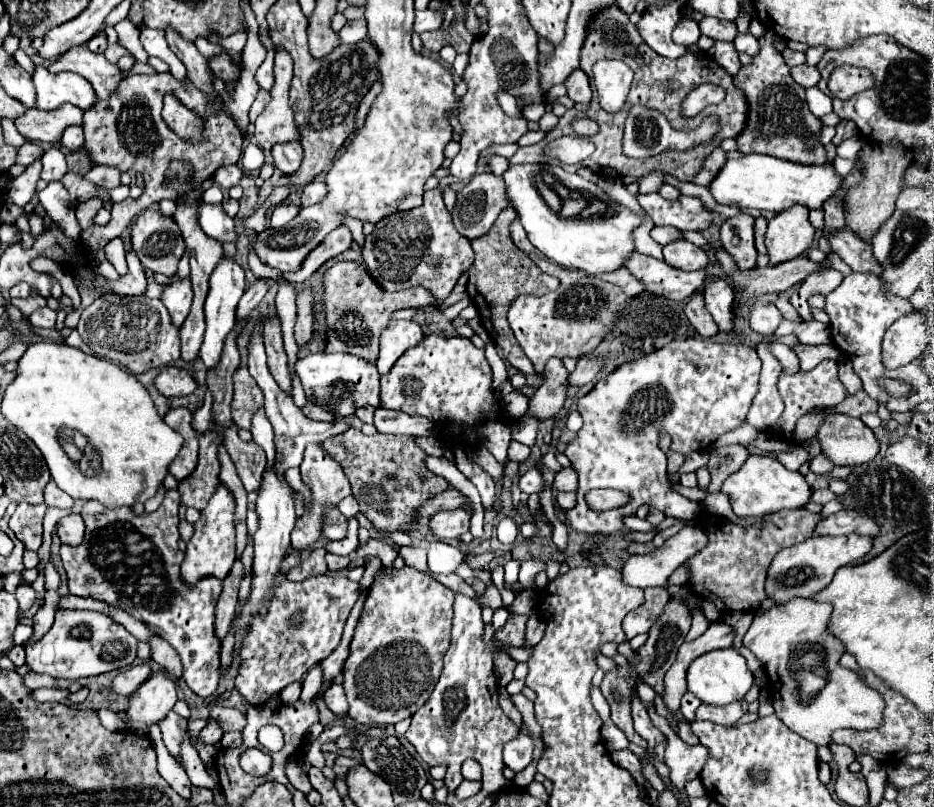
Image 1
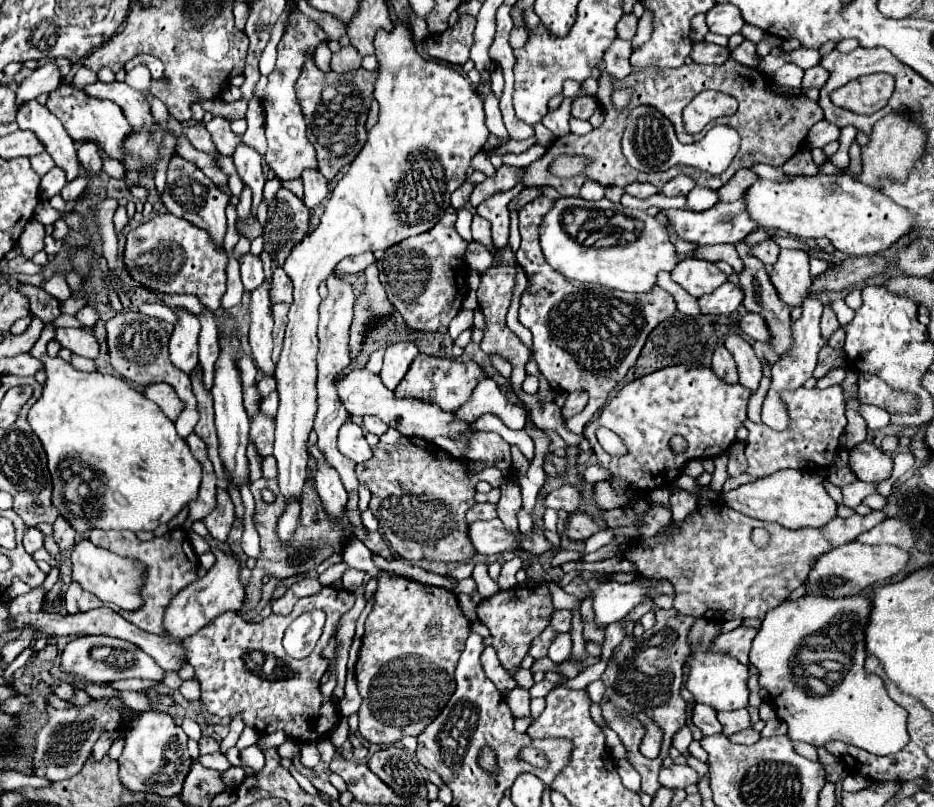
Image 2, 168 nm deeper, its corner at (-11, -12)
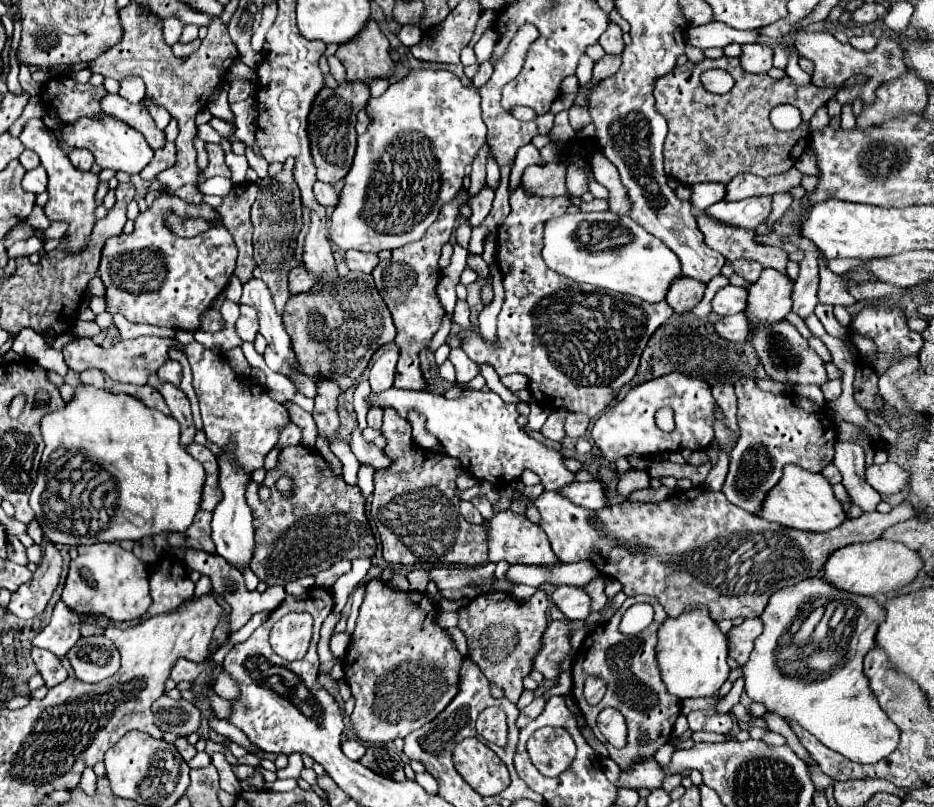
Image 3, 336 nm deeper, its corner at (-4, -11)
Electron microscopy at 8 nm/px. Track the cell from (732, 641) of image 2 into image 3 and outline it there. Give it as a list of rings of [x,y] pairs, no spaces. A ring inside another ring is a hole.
[[[759,618],[745,620],[741,626],[733,626],[731,632],[727,634],[729,638],[729,654],[743,666],[749,660],[749,654],[753,650],[755,638],[763,632],[763,622]]]

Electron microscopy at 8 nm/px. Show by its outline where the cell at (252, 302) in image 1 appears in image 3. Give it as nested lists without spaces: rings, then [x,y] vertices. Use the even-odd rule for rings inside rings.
[[[297,266],[297,268],[293,268],[289,272],[289,288],[291,288],[291,294],[307,292],[313,284],[315,284],[315,274],[307,272],[305,266]]]

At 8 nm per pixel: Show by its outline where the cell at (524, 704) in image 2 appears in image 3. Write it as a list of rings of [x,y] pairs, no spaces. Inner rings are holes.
[[[537,590],[529,602],[517,602],[507,594],[483,594],[459,608],[457,626],[463,630],[469,646],[469,658],[479,666],[485,678],[505,690],[505,698],[517,704],[523,692],[523,678],[529,676],[535,656],[541,652],[541,638],[547,630],[549,598]]]

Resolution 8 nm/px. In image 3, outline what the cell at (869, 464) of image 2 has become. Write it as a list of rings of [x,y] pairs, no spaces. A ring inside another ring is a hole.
[[[885,462],[881,466],[871,466],[865,470],[867,482],[879,492],[879,494],[897,494],[911,482],[911,472],[901,468],[895,462]]]

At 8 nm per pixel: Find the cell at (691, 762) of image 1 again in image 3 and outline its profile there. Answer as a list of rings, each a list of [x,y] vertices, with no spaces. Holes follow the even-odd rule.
[[[645,760],[641,764],[633,764],[627,772],[619,774],[617,788],[641,790],[641,788],[661,788],[665,780],[663,770],[655,760]]]

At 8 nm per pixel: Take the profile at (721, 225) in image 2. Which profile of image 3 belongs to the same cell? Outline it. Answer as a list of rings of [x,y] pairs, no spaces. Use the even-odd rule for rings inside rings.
[[[771,196],[745,198],[745,200],[739,200],[739,202],[721,200],[721,202],[713,204],[707,210],[707,214],[713,216],[715,220],[719,220],[719,222],[755,230],[771,214]]]

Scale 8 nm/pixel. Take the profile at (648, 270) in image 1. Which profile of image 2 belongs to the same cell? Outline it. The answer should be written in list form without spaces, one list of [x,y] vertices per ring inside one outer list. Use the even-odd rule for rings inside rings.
[[[726,281],[716,291],[698,297],[698,307],[700,307],[702,313],[730,315],[730,313],[734,313],[738,309],[742,299],[744,299],[744,293],[740,291],[740,287]]]

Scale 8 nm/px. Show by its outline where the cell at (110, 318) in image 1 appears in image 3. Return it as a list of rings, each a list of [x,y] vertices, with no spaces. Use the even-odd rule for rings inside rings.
[[[151,374],[149,378],[149,386],[159,388],[166,404],[169,407],[171,416],[181,424],[181,446],[189,446],[193,444],[195,438],[195,426],[193,426],[193,418],[191,418],[191,406],[187,396],[171,384],[161,384],[157,374]]]

